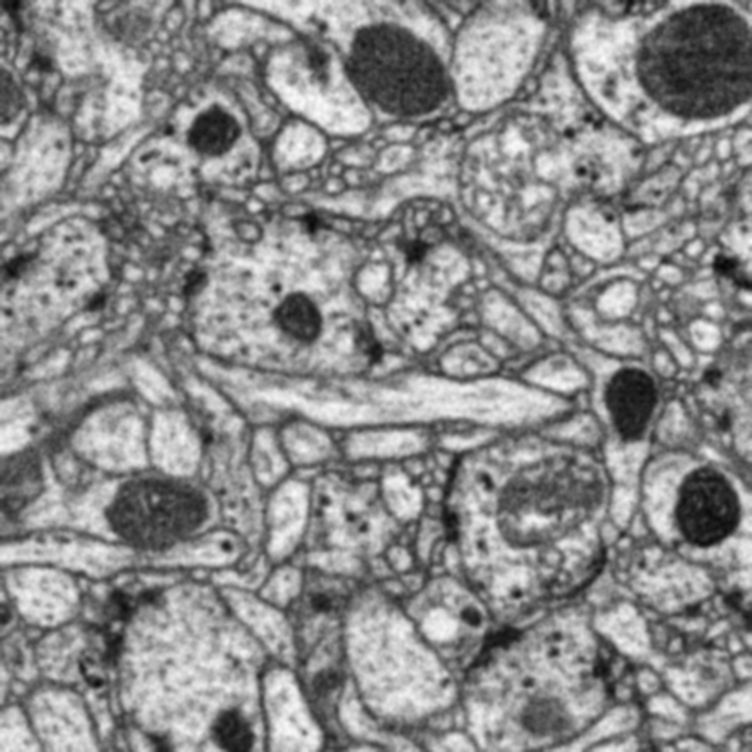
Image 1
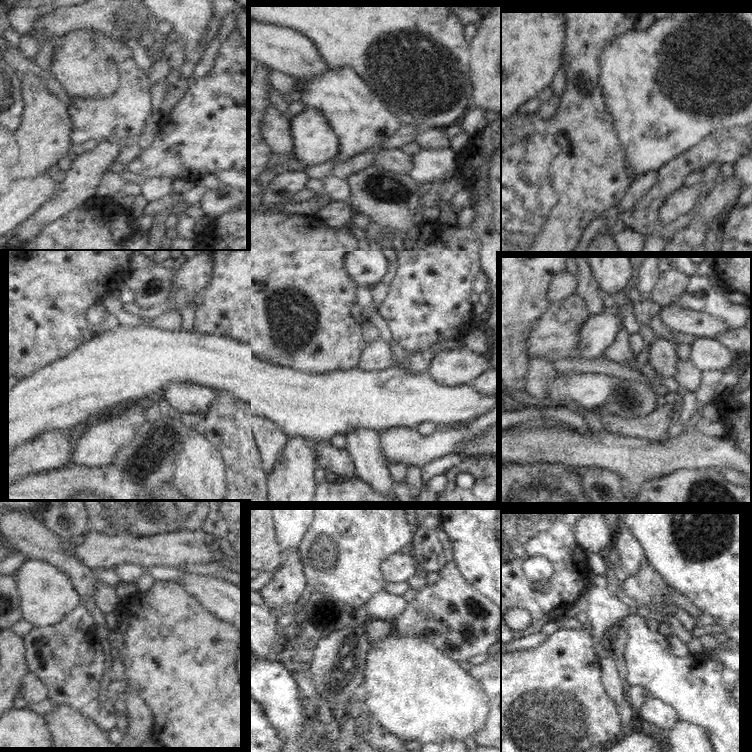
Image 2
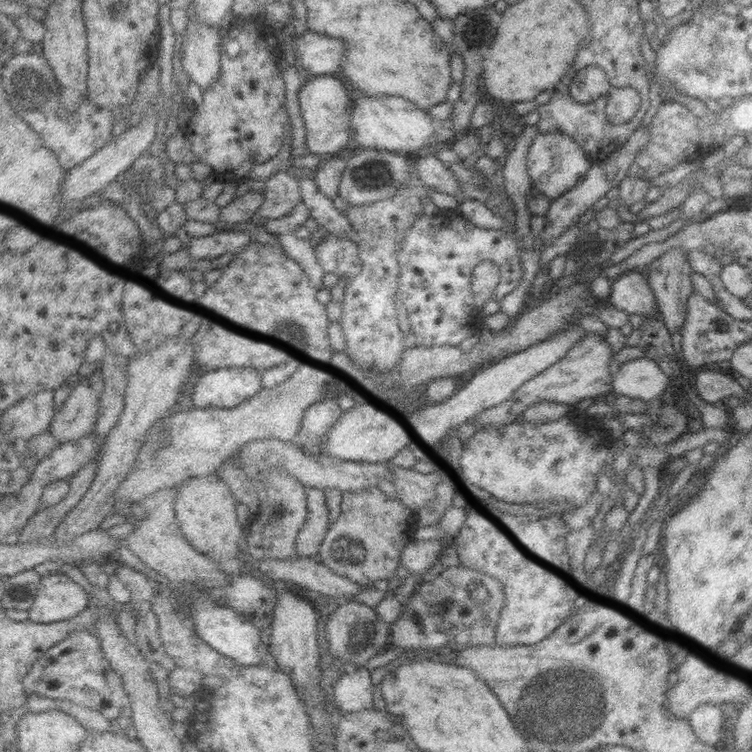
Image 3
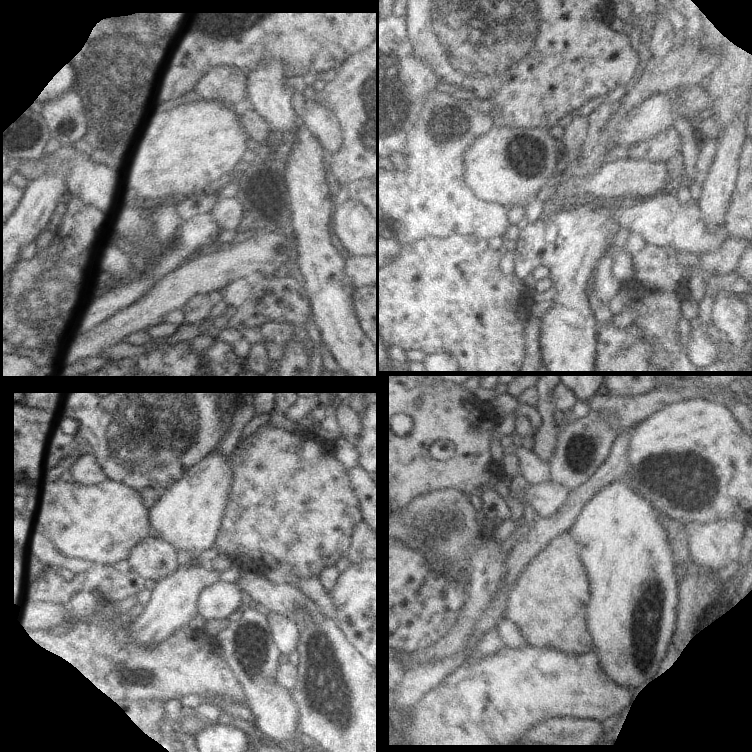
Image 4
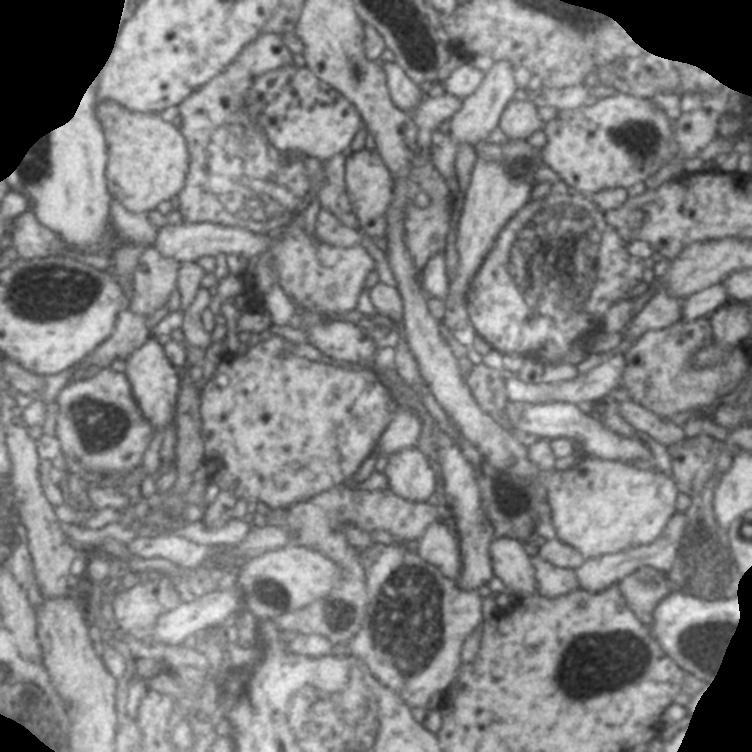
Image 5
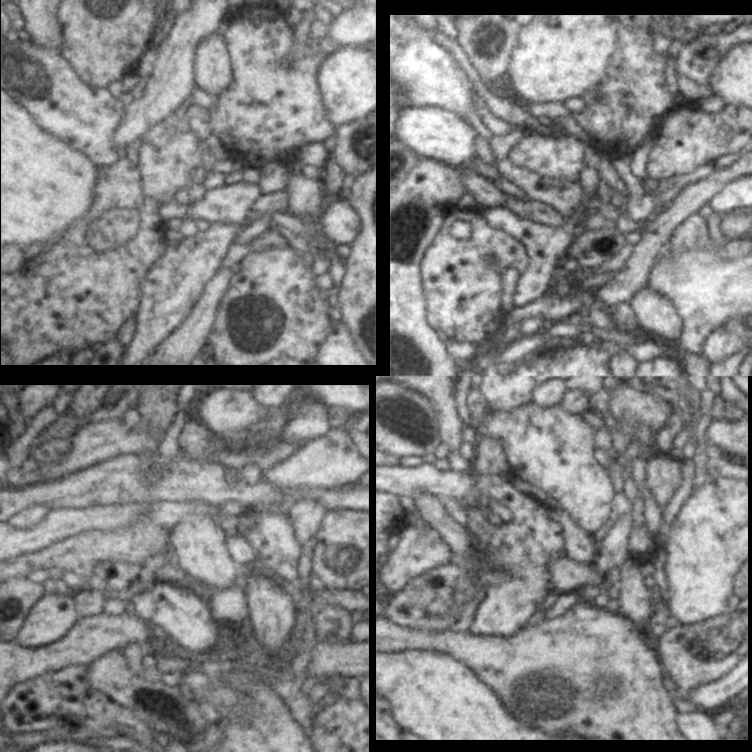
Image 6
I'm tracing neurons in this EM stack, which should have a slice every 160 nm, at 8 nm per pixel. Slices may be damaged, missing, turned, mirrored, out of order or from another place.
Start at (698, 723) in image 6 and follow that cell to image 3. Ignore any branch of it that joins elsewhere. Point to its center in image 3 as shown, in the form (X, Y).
(707, 721)

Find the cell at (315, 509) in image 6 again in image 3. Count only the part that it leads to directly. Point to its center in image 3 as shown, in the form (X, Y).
(318, 521)

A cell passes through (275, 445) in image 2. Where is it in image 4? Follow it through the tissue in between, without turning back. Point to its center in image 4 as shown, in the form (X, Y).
(321, 125)

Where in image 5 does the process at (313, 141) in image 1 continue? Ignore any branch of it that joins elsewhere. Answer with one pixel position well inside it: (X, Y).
(156, 379)

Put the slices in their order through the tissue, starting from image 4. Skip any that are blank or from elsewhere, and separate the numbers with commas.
4, 5, 1, 2, 3, 6

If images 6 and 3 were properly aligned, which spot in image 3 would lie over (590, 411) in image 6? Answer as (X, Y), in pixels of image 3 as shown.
(599, 429)

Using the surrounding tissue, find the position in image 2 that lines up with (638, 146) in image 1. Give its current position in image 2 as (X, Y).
(642, 157)

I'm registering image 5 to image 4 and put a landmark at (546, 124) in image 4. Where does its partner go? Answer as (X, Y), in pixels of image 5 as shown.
(245, 620)

